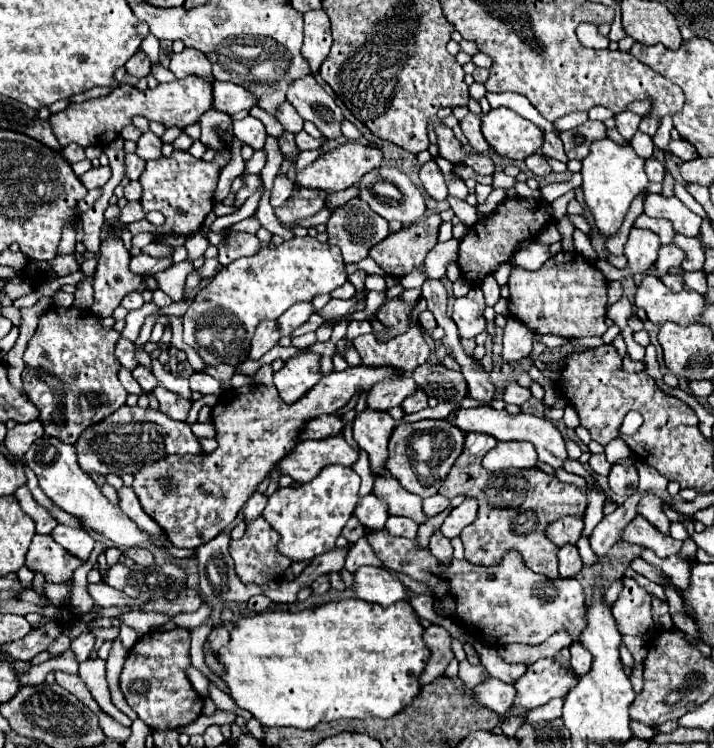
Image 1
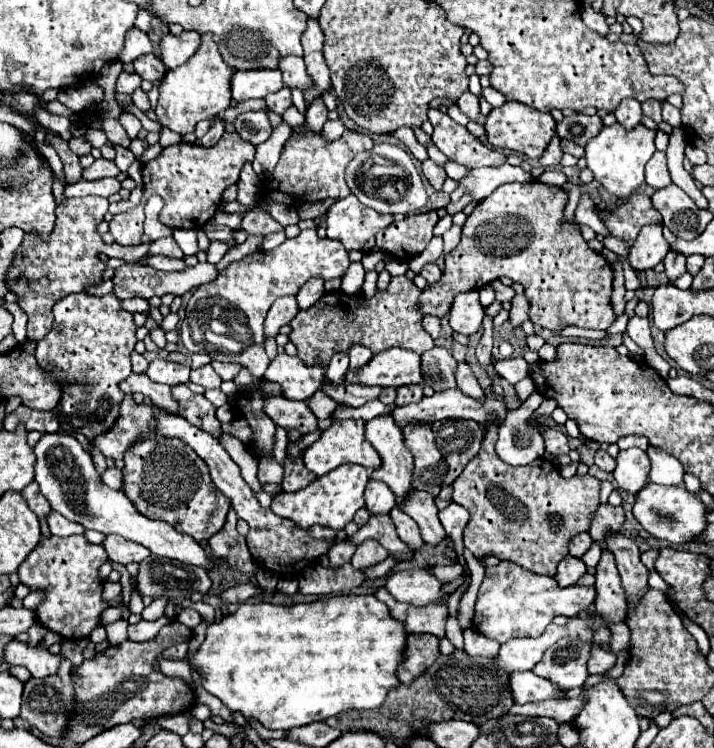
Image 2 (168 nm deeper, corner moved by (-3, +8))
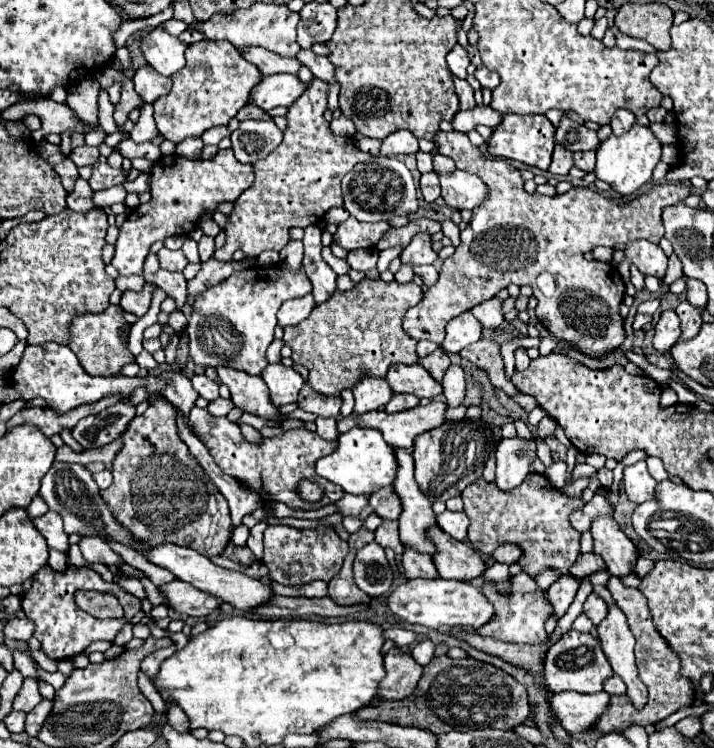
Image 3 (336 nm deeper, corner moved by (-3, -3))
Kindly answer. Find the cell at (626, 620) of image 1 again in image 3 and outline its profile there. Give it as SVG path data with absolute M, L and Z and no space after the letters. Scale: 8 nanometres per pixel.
M612 517L594 519L590 533L594 537L594 553L604 559L606 569L614 577L622 579L634 571L638 551L634 543L618 529Z

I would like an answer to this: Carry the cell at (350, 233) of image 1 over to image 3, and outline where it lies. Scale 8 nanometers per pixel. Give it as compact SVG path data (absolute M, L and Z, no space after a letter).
M350 215L346 221L338 225L332 241L346 251L374 249L376 243L382 239L382 235L386 235L388 231L390 231L390 225L384 221L362 223Z

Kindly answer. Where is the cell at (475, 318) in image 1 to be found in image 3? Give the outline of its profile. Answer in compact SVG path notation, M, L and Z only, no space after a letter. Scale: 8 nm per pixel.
M464 311L462 315L454 317L448 323L442 349L448 353L458 353L464 347L468 347L470 343L480 341L480 337L482 337L482 325L478 323L478 319L470 311Z

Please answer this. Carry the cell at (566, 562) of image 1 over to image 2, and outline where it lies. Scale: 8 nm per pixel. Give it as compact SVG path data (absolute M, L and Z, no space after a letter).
M566 556L560 564L558 564L558 572L556 572L556 582L558 586L566 588L566 586L574 586L582 576L586 574L586 566L580 558L574 556Z

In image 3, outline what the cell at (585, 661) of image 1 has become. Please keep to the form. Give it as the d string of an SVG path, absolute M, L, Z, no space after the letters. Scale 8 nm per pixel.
M612 675L604 681L604 691L610 693L610 695L620 695L620 693L626 691L626 685L618 679L618 675Z

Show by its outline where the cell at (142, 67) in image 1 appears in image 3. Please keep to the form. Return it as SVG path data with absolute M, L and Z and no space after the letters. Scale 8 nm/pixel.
M150 65L140 67L134 73L134 85L136 85L136 93L146 101L146 103L154 103L160 95L166 95L170 91L170 77L164 77L160 73L156 73Z

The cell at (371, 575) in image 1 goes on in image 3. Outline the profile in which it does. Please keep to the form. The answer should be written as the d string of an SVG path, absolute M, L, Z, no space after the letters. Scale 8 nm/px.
M410 579L400 583L388 597L388 607L394 615L408 623L424 625L438 629L442 625L472 625L474 629L482 627L494 615L490 603L482 595L482 589L472 587L462 581L448 581L448 579Z

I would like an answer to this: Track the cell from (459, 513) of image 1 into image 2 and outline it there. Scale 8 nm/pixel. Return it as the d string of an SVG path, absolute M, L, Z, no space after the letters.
M450 502L444 510L438 512L438 516L440 516L440 522L446 528L448 536L456 542L456 546L460 546L462 544L462 532L468 524L468 510L456 502Z

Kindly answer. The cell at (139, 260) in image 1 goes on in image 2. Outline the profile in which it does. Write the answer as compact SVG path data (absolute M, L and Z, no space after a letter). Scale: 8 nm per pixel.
M170 236L170 238L154 240L154 242L150 244L150 252L152 252L152 254L162 254L162 256L168 256L168 258L182 258L182 256L184 256L172 236Z

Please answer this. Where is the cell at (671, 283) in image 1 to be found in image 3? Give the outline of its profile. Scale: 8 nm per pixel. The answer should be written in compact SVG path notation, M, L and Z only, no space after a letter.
M672 255L670 261L668 261L668 271L666 271L662 283L672 285L674 281L678 281L678 279L682 279L682 277L684 277L684 273L682 273L682 263L680 263L680 259L678 259L676 255Z

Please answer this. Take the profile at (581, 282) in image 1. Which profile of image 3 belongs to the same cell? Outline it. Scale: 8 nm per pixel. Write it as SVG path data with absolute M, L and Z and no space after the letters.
M438 131L434 135L434 145L438 147L438 153L450 157L456 163L456 167L460 167L468 173L474 173L484 183L488 183L490 193L488 193L486 201L472 211L474 213L472 221L460 233L460 245L456 247L456 253L444 261L444 267L440 271L440 279L436 281L436 285L432 285L424 293L424 299L418 305L414 305L412 309L406 311L404 331L414 339L430 339L440 345L444 341L444 329L450 319L454 319L456 315L460 315L464 311L470 311L474 305L478 305L486 299L492 299L502 289L502 283L516 283L518 287L522 287L522 285L532 287L534 297L538 299L536 317L554 337L578 345L584 353L588 353L592 357L600 357L606 351L618 349L626 339L624 319L618 313L618 307L624 297L624 283L622 283L618 271L614 271L614 267L610 267L610 263L586 261L584 253L586 253L586 249L590 251L598 246L626 245L634 239L648 239L652 243L658 243L664 237L664 225L660 219L662 207L682 201L686 195L690 195L690 189L674 185L674 183L664 183L664 185L656 185L650 191L642 193L640 197L636 197L628 203L620 203L620 205L610 201L608 197L600 195L598 191L584 189L584 187L574 187L572 191L562 193L562 195L554 195L554 197L546 197L546 195L538 195L538 193L530 195L524 191L524 183L522 183L518 169L514 169L512 165L508 165L500 159L484 157L482 151L470 143L466 133Z

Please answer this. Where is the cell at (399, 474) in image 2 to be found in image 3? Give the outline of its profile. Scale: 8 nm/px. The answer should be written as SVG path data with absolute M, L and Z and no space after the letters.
M394 447L394 455L398 463L398 473L392 487L402 503L402 513L398 517L400 541L408 547L416 547L422 553L432 555L434 545L426 539L426 527L430 527L430 523L436 523L432 503L422 495L414 481L412 455L402 447Z

